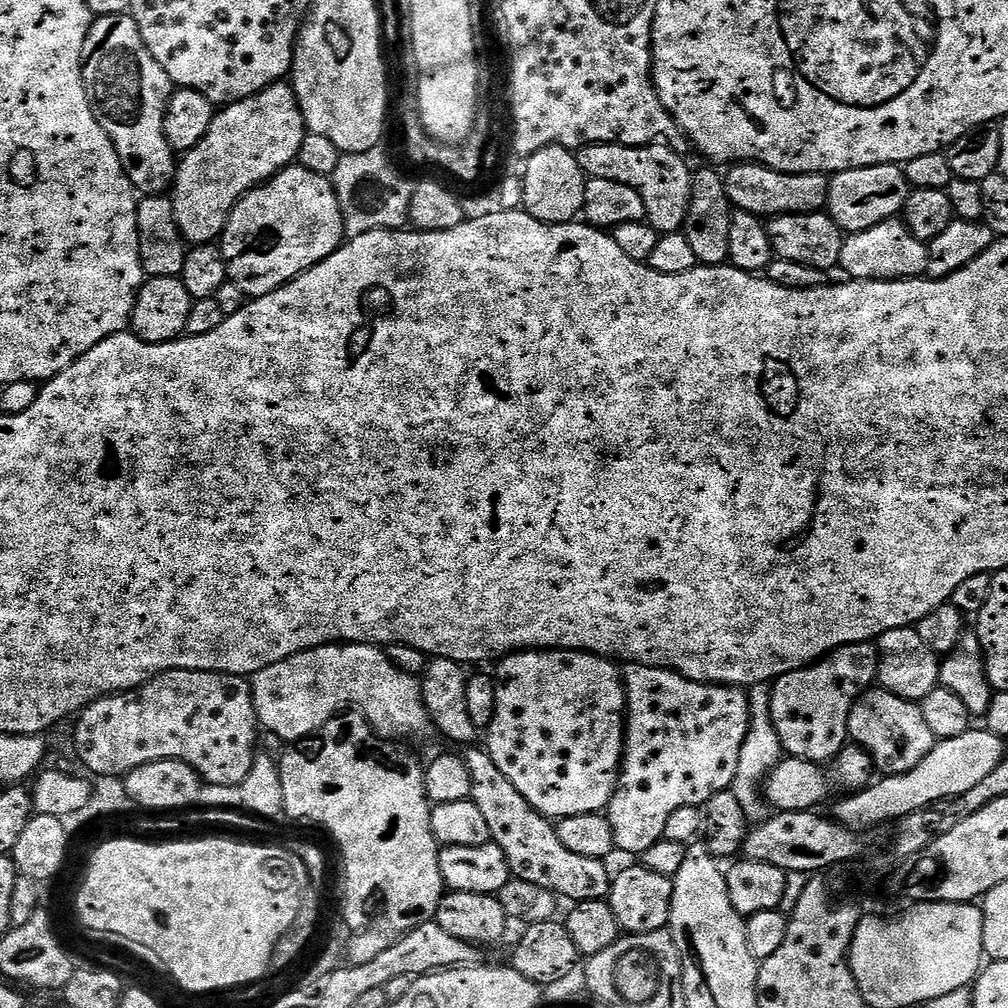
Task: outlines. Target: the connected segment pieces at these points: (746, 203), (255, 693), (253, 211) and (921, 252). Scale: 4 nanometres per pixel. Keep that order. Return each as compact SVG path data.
M734 164L724 176L733 209L741 208L761 218L825 211L830 198L829 181L829 177L822 174L786 174L761 164Z
M327 644L326 646L318 646L314 650L306 650L302 654L294 654L290 658L286 658L282 662L274 662L271 666L255 673L250 678L252 685L252 701L254 702L257 723L267 732L272 732L279 736L285 743L296 743L303 740L305 736L313 736L313 734L322 727L326 722L330 722L336 716L345 710L359 710L362 715L368 719L368 725L372 727L373 732L381 738L400 738L396 736L420 736L424 731L429 731L430 721L428 719L428 711L426 710L426 702L424 701L424 686L417 677L410 674L402 674L402 670L398 670L398 666L394 666L394 662L390 662L387 651L383 647L374 644Z
M289 166L273 176L268 183L247 192L236 203L218 246L226 258L229 280L242 289L245 297L255 298L276 292L283 284L298 279L303 272L309 272L315 264L321 264L338 251L345 240L344 215L331 179L322 174L314 174L314 170Z
M903 219L878 222L878 226L853 232L845 239L838 268L854 280L915 280L927 273L928 244L911 233Z

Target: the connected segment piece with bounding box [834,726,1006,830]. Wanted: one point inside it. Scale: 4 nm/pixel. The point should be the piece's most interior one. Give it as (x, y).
(954, 766)

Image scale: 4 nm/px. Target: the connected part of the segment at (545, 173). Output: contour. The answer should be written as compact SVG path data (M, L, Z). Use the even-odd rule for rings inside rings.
M544 147L532 156L527 157L525 164L526 172L522 174L523 194L521 196L523 209L530 213L532 217L547 224L567 224L575 221L584 209L585 186L588 181L587 176L578 166L575 153L564 147Z

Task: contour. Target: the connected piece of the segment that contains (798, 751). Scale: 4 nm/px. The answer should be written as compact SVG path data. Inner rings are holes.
M875 643L847 644L829 652L822 660L808 664L805 668L794 670L785 676L779 676L771 685L770 714L774 730L778 730L780 747L789 757L797 760L811 760L823 765L824 760L835 761L840 751L849 743L848 723L854 706L860 697L877 683L880 671L880 654Z

